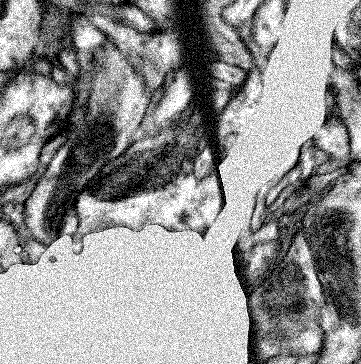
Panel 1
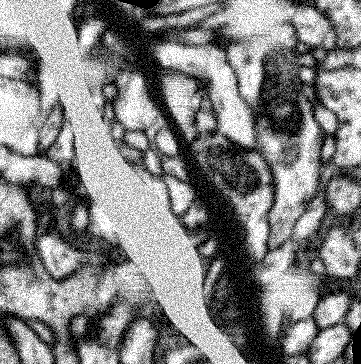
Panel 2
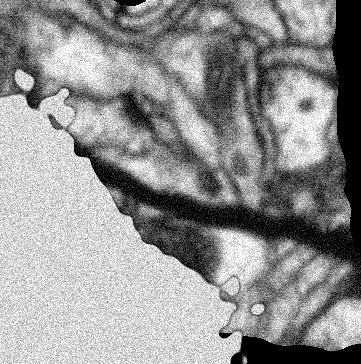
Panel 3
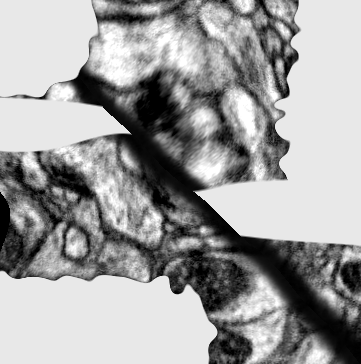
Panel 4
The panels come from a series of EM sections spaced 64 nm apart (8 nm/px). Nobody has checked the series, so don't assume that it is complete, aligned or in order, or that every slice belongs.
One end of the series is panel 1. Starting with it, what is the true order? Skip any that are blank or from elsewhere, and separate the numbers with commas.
1, 2, 3, 4

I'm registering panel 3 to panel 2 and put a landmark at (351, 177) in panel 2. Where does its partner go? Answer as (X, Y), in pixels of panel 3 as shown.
(298, 179)

